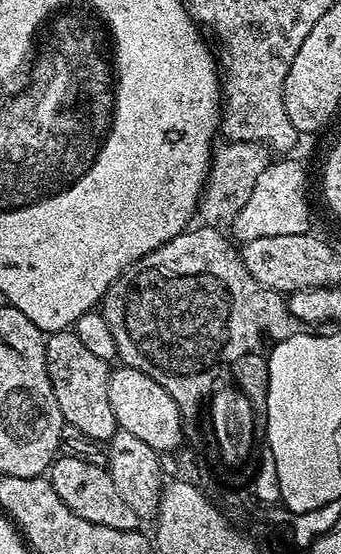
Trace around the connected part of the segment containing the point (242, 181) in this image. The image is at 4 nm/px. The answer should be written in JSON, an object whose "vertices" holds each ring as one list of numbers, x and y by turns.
{"vertices":[[229,141,222,145,223,147,218,146,212,154,207,180,199,199,197,215,204,226,227,229,235,223,242,206,249,201,258,177,261,177,261,173,271,162,271,155,268,148,257,142]]}

